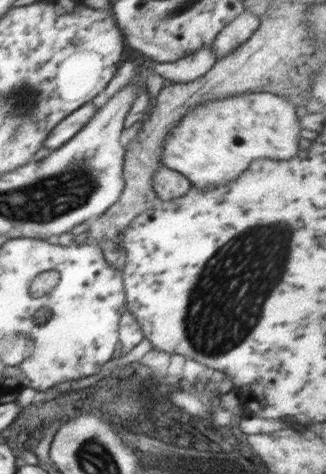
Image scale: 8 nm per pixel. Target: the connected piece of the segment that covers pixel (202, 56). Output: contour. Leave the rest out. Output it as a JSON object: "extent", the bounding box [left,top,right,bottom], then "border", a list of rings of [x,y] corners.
{"extent":[159,47,217,83],"border":[[[201,47],[176,63],[168,63],[159,67],[163,78],[174,83],[187,83],[202,77],[217,61],[217,53],[211,47]]]}

